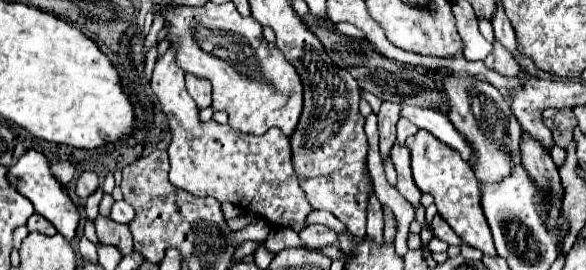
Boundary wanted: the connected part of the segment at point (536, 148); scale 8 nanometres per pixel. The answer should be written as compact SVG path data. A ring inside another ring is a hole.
M523 131L523 135L521 135L519 149L521 149L523 165L531 173L531 177L535 177L535 181L539 181L539 185L547 185L547 189L551 189L551 193L555 193L555 213L551 213L551 221L555 221L563 189L561 189L559 171L551 159L551 153L537 139L533 139L527 131Z

